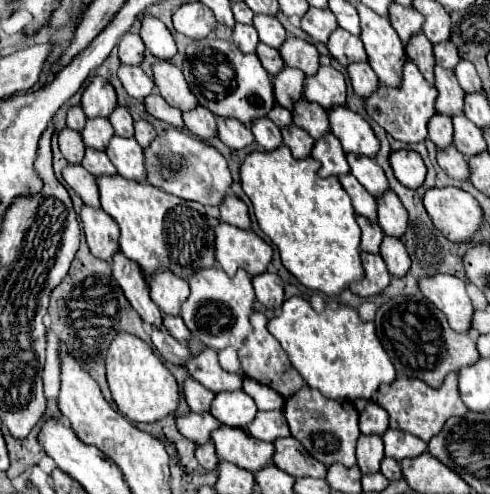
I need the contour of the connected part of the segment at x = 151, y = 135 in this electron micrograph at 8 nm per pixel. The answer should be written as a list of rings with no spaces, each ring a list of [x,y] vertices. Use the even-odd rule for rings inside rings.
[[[144,120],[134,122],[134,130],[136,130],[134,138],[138,140],[138,144],[140,144],[142,148],[144,148],[144,146],[148,146],[148,144],[150,144],[150,140],[154,140],[154,138],[156,138],[156,130],[152,128],[152,124],[148,124],[148,122],[144,122]]]

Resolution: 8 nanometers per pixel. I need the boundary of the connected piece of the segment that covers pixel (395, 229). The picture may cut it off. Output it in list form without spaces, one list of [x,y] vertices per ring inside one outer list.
[[[390,190],[382,198],[378,198],[378,222],[386,236],[402,238],[408,226],[408,214],[402,206],[400,198]]]

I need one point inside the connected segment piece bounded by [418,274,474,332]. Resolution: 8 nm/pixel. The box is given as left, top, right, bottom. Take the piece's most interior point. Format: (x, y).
(448, 293)

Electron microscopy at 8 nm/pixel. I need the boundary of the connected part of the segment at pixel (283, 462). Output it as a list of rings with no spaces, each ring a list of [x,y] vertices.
[[[288,436],[288,438],[278,438],[274,442],[276,446],[276,454],[274,454],[274,464],[292,474],[294,478],[326,478],[326,470],[328,466],[324,466],[322,462],[318,462],[316,458],[312,458],[302,444]]]

